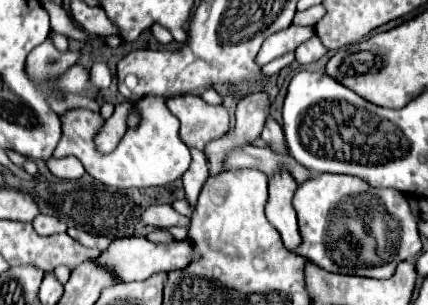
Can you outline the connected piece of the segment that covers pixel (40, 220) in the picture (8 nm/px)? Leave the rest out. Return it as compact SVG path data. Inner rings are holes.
M38 215L32 221L32 225L34 225L38 235L54 235L54 233L64 233L66 231L66 225L52 215Z

